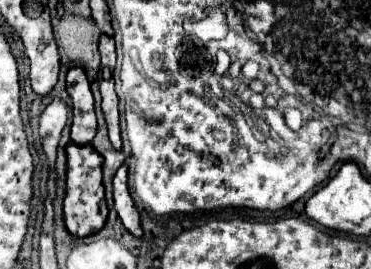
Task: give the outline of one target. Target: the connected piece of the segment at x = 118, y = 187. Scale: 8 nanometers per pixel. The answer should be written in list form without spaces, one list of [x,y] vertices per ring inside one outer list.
[[[123,164],[113,178],[113,194],[115,194],[115,208],[117,208],[117,214],[123,222],[123,226],[133,236],[141,236],[143,230],[141,230],[141,222],[139,222],[139,212],[133,204],[129,188],[127,188],[127,164]]]

